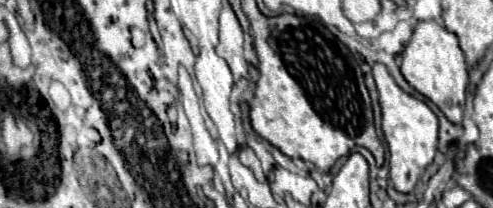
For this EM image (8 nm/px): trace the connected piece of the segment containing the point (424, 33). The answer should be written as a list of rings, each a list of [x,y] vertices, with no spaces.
[[[419,21],[399,57],[401,57],[401,73],[407,79],[407,83],[413,85],[421,95],[431,99],[451,123],[461,123],[469,77],[467,77],[465,55],[457,43],[457,37],[437,21]]]

